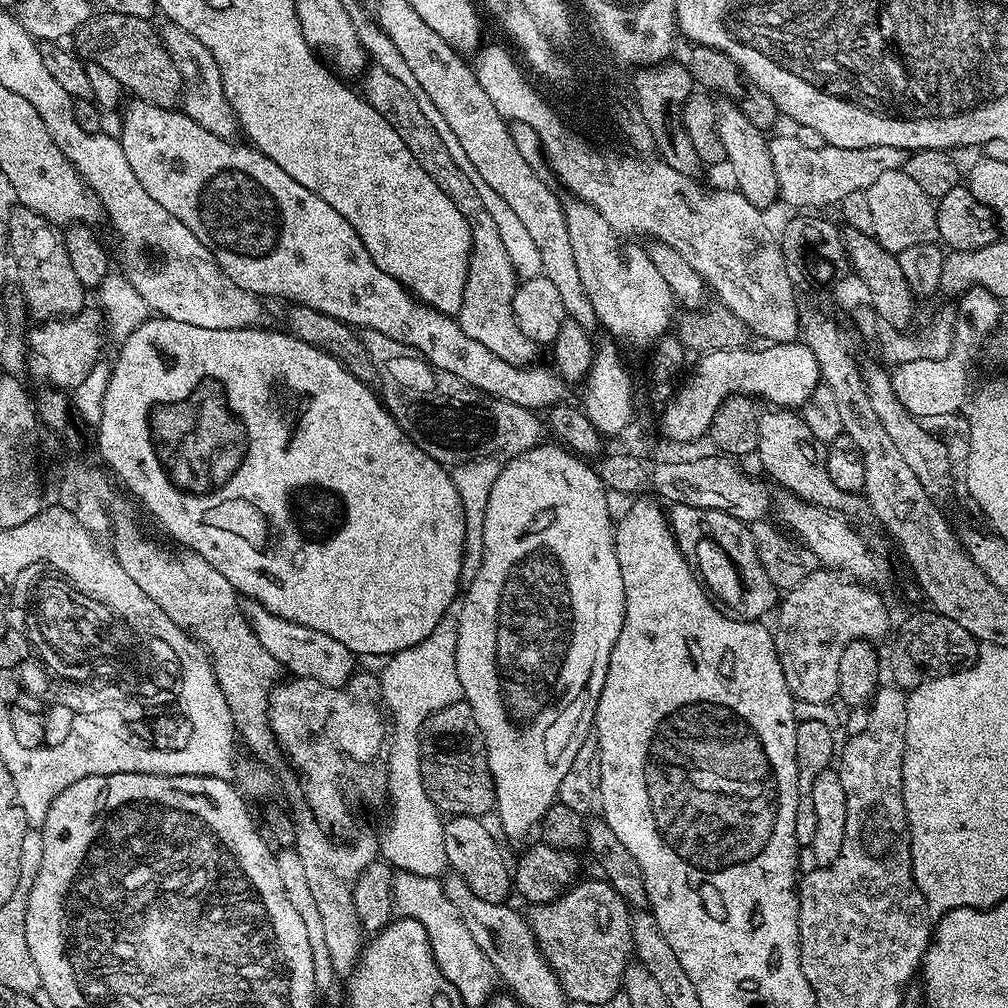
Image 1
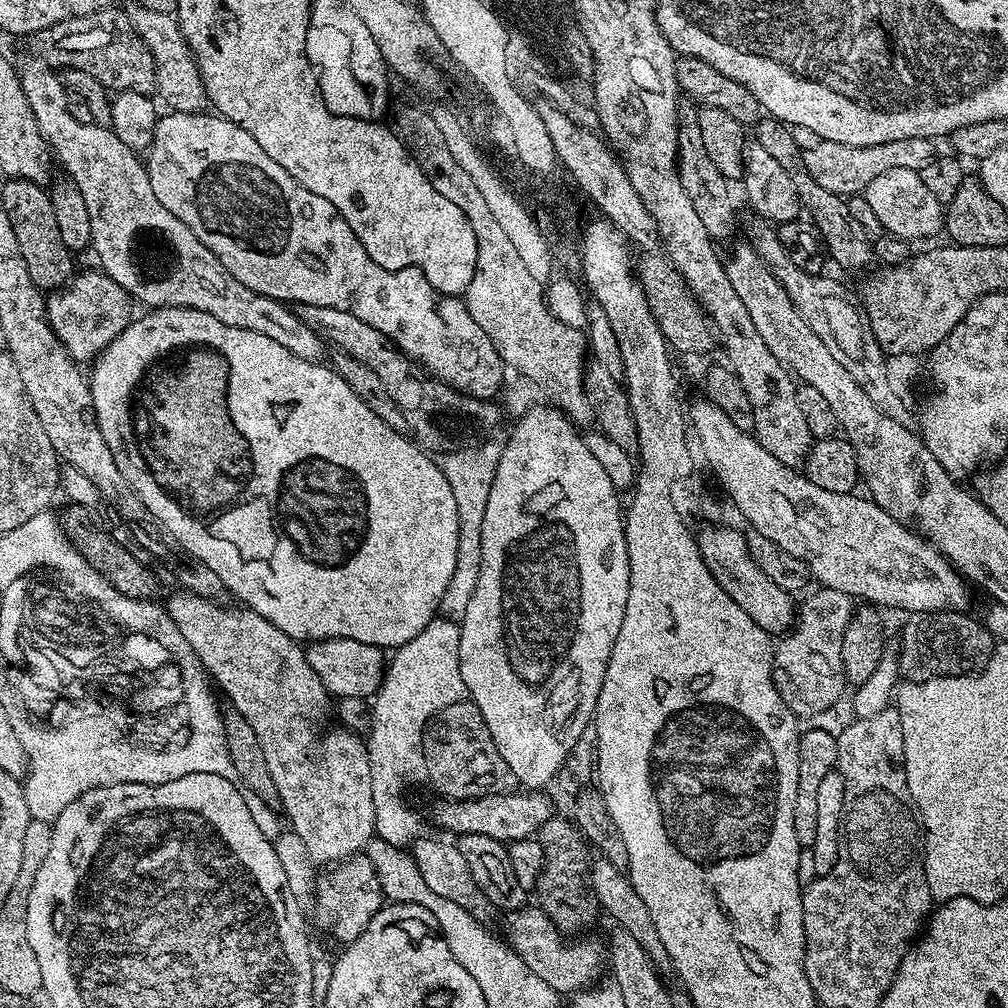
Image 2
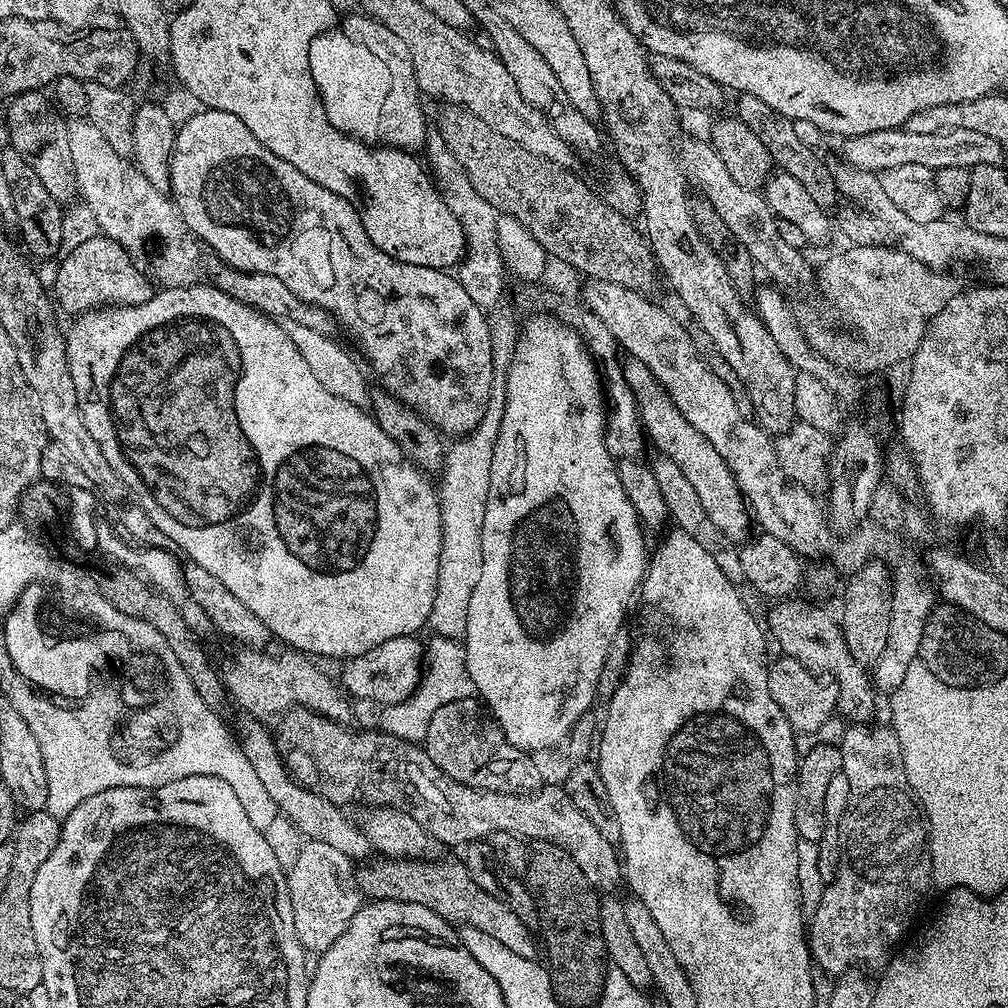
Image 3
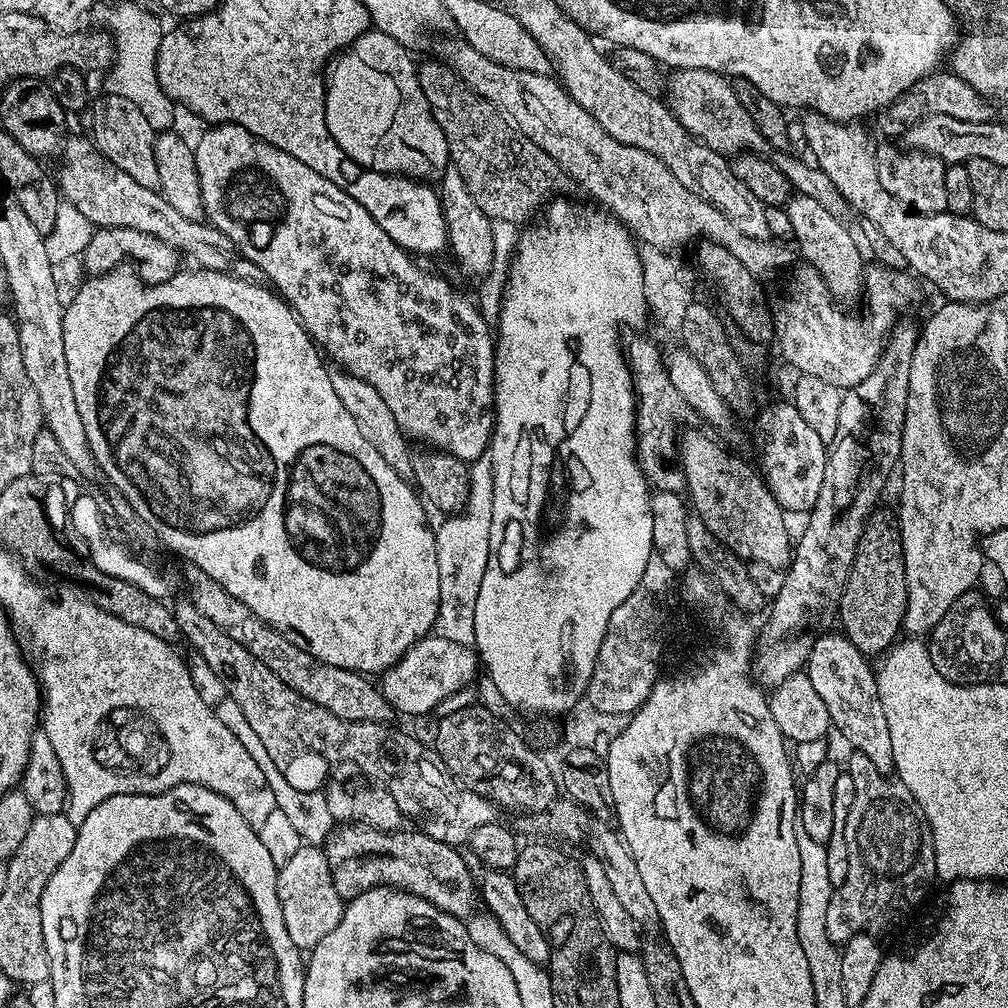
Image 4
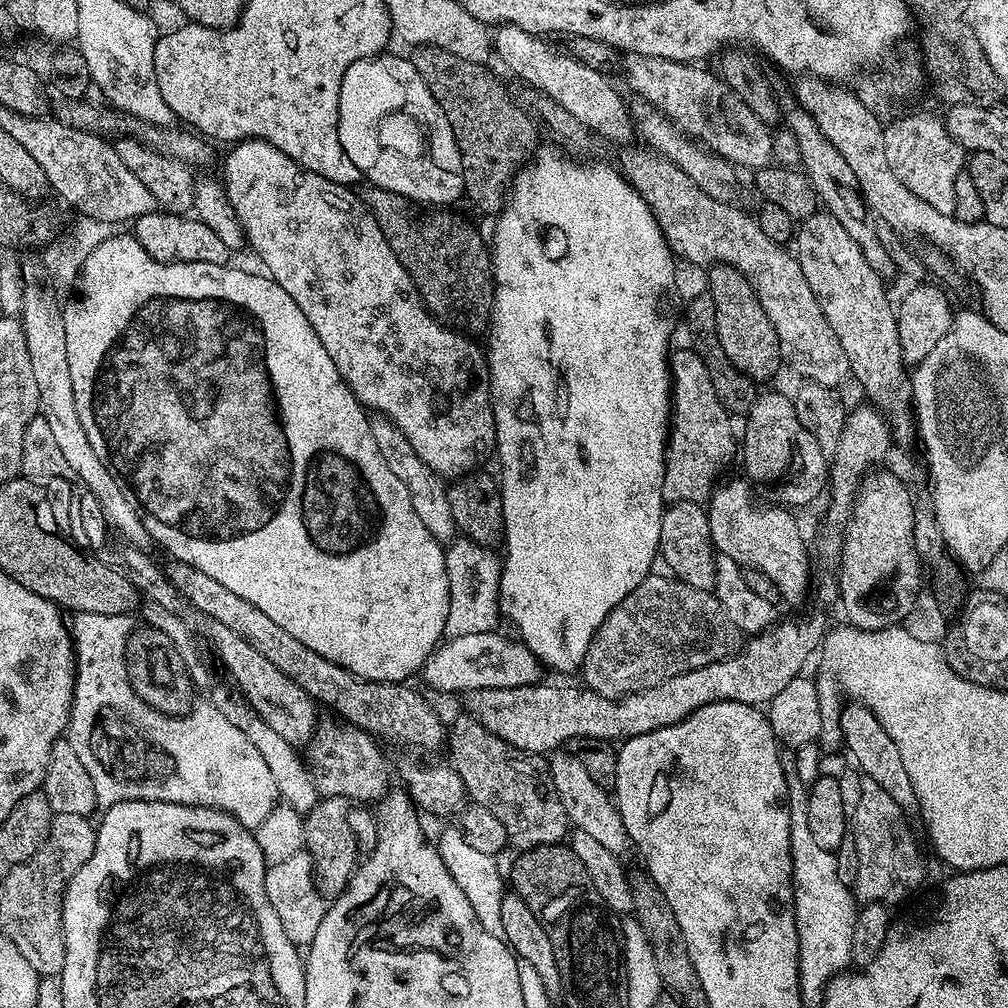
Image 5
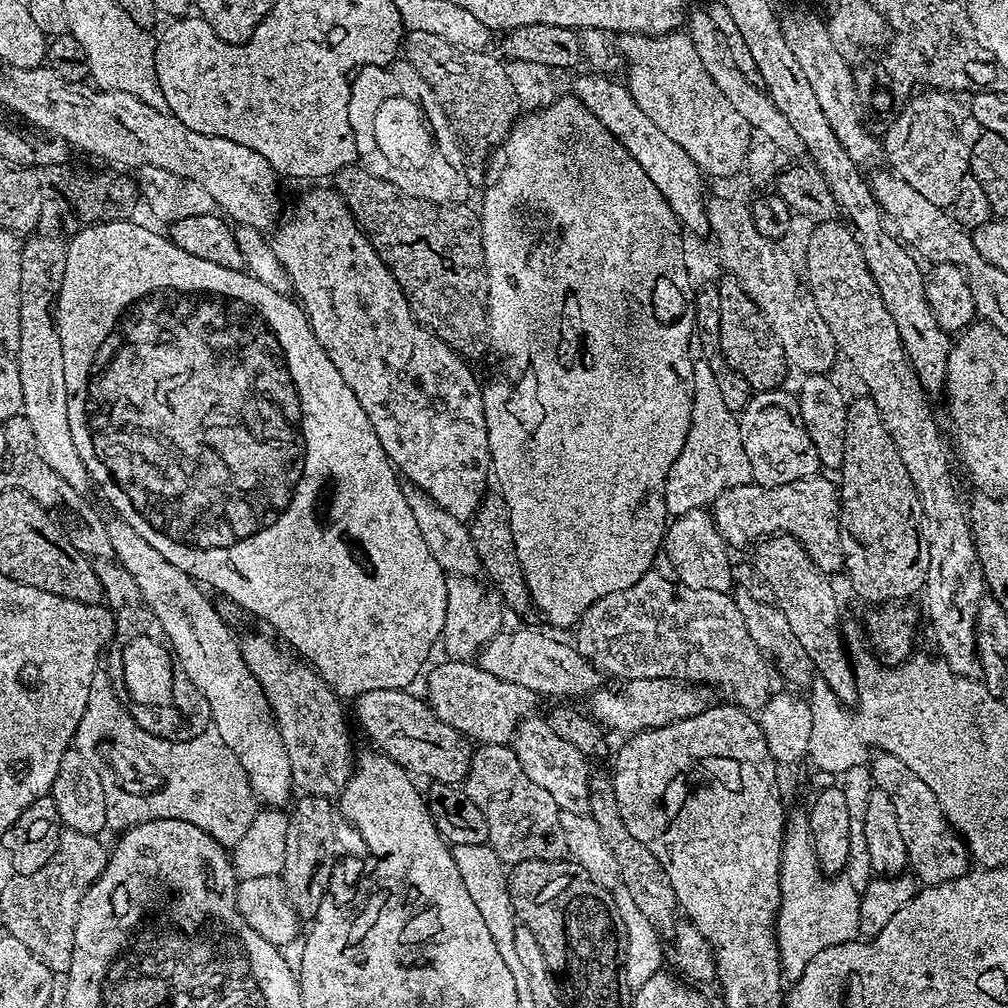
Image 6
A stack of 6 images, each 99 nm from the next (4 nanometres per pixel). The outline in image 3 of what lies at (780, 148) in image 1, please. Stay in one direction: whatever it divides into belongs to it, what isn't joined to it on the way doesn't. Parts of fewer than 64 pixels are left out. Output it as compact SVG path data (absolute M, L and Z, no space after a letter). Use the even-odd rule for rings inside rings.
M903 128L890 130L874 130L874 134L850 136L843 141L844 156L851 167L877 174L890 170L894 166L926 166L933 170L946 166L962 166L969 170L976 164L1000 164L1003 161L1005 149L994 138L986 138L986 134L977 134L975 130L950 130L949 132L935 132L934 134L913 134Z

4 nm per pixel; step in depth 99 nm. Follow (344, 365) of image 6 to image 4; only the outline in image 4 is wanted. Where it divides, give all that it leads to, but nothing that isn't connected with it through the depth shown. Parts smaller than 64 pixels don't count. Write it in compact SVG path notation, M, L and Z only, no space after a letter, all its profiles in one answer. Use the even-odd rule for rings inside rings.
M214 124L207 130L209 132L194 144L198 182L207 223L222 230L222 234L226 234L226 238L234 242L236 251L240 255L245 256L250 262L254 262L254 266L264 271L267 283L296 313L300 323L304 325L309 336L316 341L329 361L332 359L343 371L354 374L356 378L362 378L362 382L370 382L370 386L374 386L374 390L382 394L382 399L386 401L386 406L390 406L390 411L393 412L405 437L413 441L414 439L421 440L419 442L421 445L437 448L439 452L448 452L465 462L481 459L489 451L494 431L492 379L496 354L489 321L484 319L479 307L473 301L471 304L450 281L443 280L432 272L423 272L415 264L417 261L404 249L399 248L390 238L390 234L386 234L386 230L382 230L382 226L378 226L378 222L370 218L370 214L366 214L363 206L358 206L358 202L354 202L350 194L334 186L330 178L322 178L322 174L310 170L306 162L298 162L298 158L286 154L286 150L278 150L278 146L259 140L254 134L250 134L250 130L237 124Z

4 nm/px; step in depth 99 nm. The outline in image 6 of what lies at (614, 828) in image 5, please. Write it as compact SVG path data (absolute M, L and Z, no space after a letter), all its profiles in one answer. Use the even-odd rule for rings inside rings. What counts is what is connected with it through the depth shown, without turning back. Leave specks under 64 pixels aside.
M533 714L524 717L522 723L516 727L516 734L510 741L510 746L516 751L518 762L522 770L526 770L526 778L542 786L550 798L565 812L588 812L588 799L590 798L590 778L593 769L588 768L589 757L578 750L566 738L558 738L549 726L543 715Z

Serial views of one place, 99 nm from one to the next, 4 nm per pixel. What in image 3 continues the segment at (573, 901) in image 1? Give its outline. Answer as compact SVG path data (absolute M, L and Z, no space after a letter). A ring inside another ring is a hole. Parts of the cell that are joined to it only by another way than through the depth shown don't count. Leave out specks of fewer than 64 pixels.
M376 858L373 864L368 864L365 868L361 867L358 872L361 893L367 894L372 900L401 900L402 902L414 902L418 906L426 906L430 910L434 910L434 914L438 914L442 919L448 921L453 926L471 926L476 930L482 930L482 934L490 934L490 938L498 938L498 942L502 942L502 946L506 946L506 950L514 950L514 954L522 954L522 958L537 959L536 944L538 948L538 940L532 937L533 929L526 922L522 922L522 918L518 918L518 914L514 914L514 910L510 910L510 906L505 900L498 899L494 894L486 894L486 890L482 890L482 886L478 886L478 882L474 882L474 878L470 874L470 870L464 865L463 859L444 860L441 864L435 864L435 859L429 858L426 860L406 860L403 858Z

